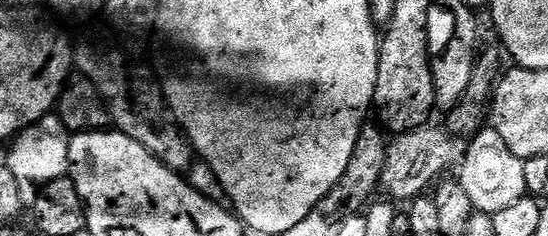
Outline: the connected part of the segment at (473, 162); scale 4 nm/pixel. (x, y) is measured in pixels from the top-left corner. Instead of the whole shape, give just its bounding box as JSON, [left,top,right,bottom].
[460,129,527,217]

